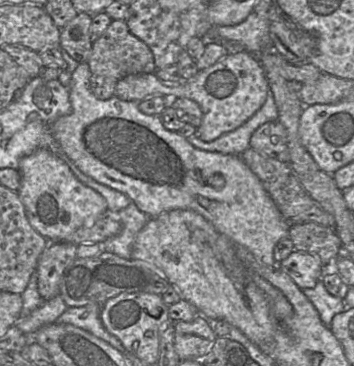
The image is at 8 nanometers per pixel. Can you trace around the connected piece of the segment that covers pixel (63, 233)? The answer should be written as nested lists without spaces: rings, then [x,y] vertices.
[[[38,149],[23,157],[19,162],[20,187],[17,191],[24,206],[30,225],[50,242],[64,241],[78,228],[92,223],[107,210],[105,198],[94,189],[82,183],[70,170],[68,165],[46,149]]]

